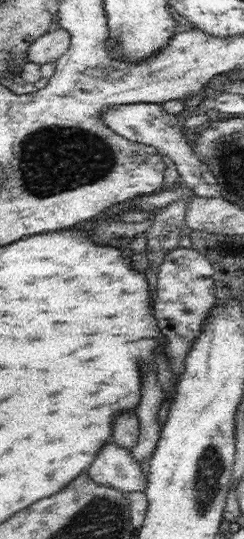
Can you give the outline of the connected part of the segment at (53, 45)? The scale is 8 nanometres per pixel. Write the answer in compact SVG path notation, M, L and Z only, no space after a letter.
M60 27L48 30L29 46L26 54L27 62L32 61L40 66L43 63L57 61L70 46L70 33Z

